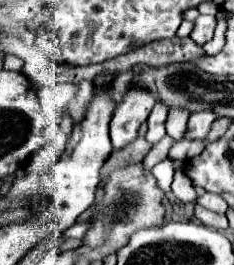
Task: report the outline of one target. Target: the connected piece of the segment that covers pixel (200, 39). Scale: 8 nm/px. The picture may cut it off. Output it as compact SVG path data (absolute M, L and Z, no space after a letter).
M199 16L199 18L195 20L195 28L193 28L193 32L191 32L191 38L195 40L195 44L203 46L209 38L213 38L215 26L217 26L215 16Z

